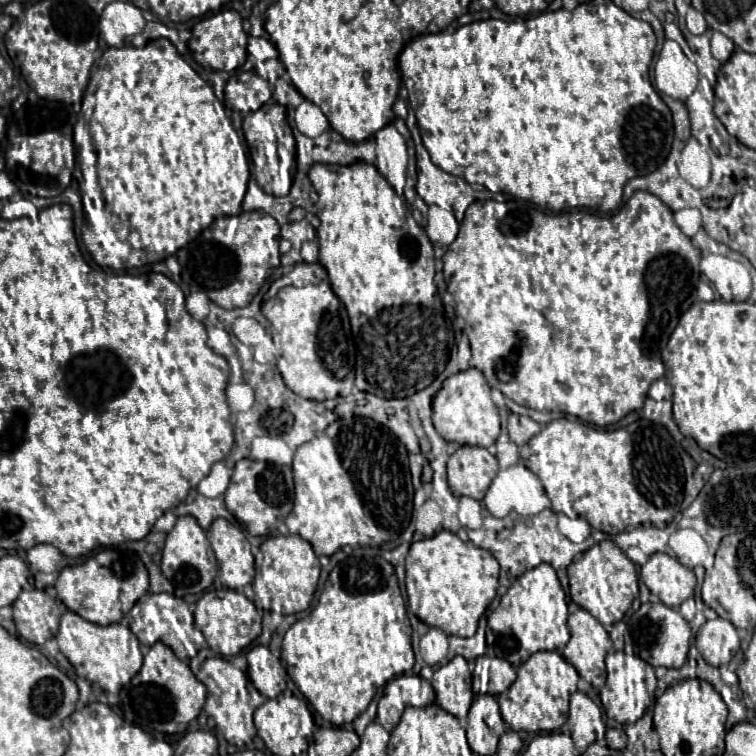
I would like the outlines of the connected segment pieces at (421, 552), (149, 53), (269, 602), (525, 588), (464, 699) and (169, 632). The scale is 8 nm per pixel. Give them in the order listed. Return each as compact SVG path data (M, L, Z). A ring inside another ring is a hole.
M439 531L435 537L411 545L405 569L407 604L413 615L431 627L443 629L447 635L475 635L477 621L493 601L499 579L499 563L487 549L465 543L451 531Z
M155 39L149 41L143 49L141 47L111 47L103 53L99 61L95 62L91 72L89 85L82 101L81 112L73 129L73 142L77 150L77 161L82 169L83 184L79 187L79 207L75 221L81 227L81 237L87 251L101 267L111 269L125 269L125 267L142 267L149 263L163 261L165 257L173 255L187 243L191 243L203 229L207 229L213 219L223 215L239 215L242 212L242 201L247 191L247 181L250 178L249 157L242 145L238 132L229 127L223 127L217 113L215 113L215 93L207 81L203 81L191 65L177 53L169 39Z
M273 535L261 543L254 558L256 572L254 580L243 590L249 600L256 606L259 604L263 611L282 615L301 613L309 607L321 571L319 559L311 543L307 543L299 535Z
M541 563L539 567L525 571L513 581L509 591L501 597L499 607L489 615L495 655L507 659L513 667L519 667L537 651L561 651L569 641L567 615L567 597L555 569L549 563Z
M453 657L449 663L441 665L431 685L437 695L437 703L457 719L467 717L467 711L473 701L473 689L471 689L471 669L469 663L463 657Z
M171 593L145 595L127 613L127 621L129 621L129 627L137 635L141 645L153 645L157 641L163 641L183 661L195 657L199 650L206 646L205 638L195 625L193 613L191 613L189 605L183 599L179 599L179 597L171 595Z

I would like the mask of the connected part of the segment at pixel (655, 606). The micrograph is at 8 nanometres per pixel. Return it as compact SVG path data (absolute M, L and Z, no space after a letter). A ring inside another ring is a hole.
M645 603L637 613L627 621L627 641L631 641L633 651L647 659L653 667L681 667L687 661L687 651L691 643L691 627L677 609L671 609L663 603Z

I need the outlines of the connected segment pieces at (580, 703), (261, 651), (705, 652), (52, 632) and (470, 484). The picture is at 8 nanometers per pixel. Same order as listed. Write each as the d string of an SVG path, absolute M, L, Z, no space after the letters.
M575 691L570 697L569 713L567 719L569 733L575 743L575 751L581 755L591 743L597 741L597 733L600 735L600 743L605 743L606 724L603 720L602 709L593 703L593 699L587 693Z
M255 645L247 653L247 675L263 697L277 697L287 683L287 671L265 645Z
M717 617L705 621L705 625L697 631L695 645L709 665L719 667L729 663L731 657L739 651L739 635L731 621Z
M41 589L23 591L13 603L13 619L19 635L35 645L57 635L59 613L57 601Z
M461 445L447 461L449 487L455 497L467 495L481 501L497 471L499 463L485 447Z

